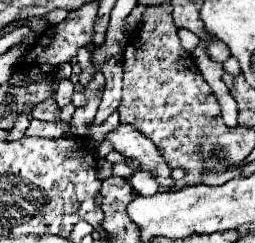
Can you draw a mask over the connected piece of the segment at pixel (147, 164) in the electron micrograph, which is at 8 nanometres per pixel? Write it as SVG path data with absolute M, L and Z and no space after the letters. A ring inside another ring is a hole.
M120 123L116 129L106 133L106 139L114 145L118 153L122 153L124 157L138 159L142 163L142 169L154 173L158 179L160 191L166 191L172 187L174 181L170 179L170 167L158 153L156 145L148 137L144 137L134 125L130 127L130 123Z

